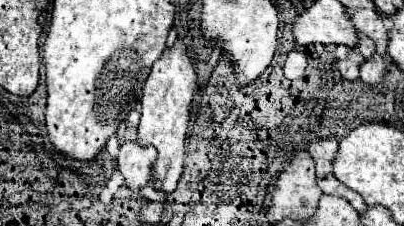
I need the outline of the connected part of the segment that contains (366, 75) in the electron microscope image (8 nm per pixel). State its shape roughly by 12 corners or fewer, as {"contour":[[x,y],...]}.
{"contour":[[378,53],[360,65],[360,79],[378,85],[386,65]]}

